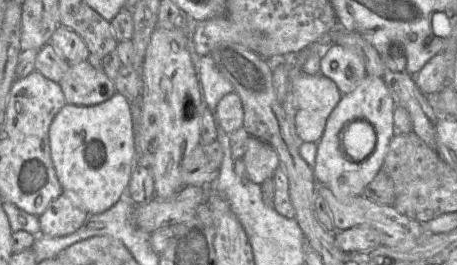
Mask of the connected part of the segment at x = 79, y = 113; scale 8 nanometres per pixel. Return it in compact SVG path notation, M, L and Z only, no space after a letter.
M116 92L111 99L98 105L78 106L66 103L51 122L49 143L51 159L63 190L75 192L89 215L108 210L122 194L127 194L132 169L137 164L137 152L131 102L121 93Z

